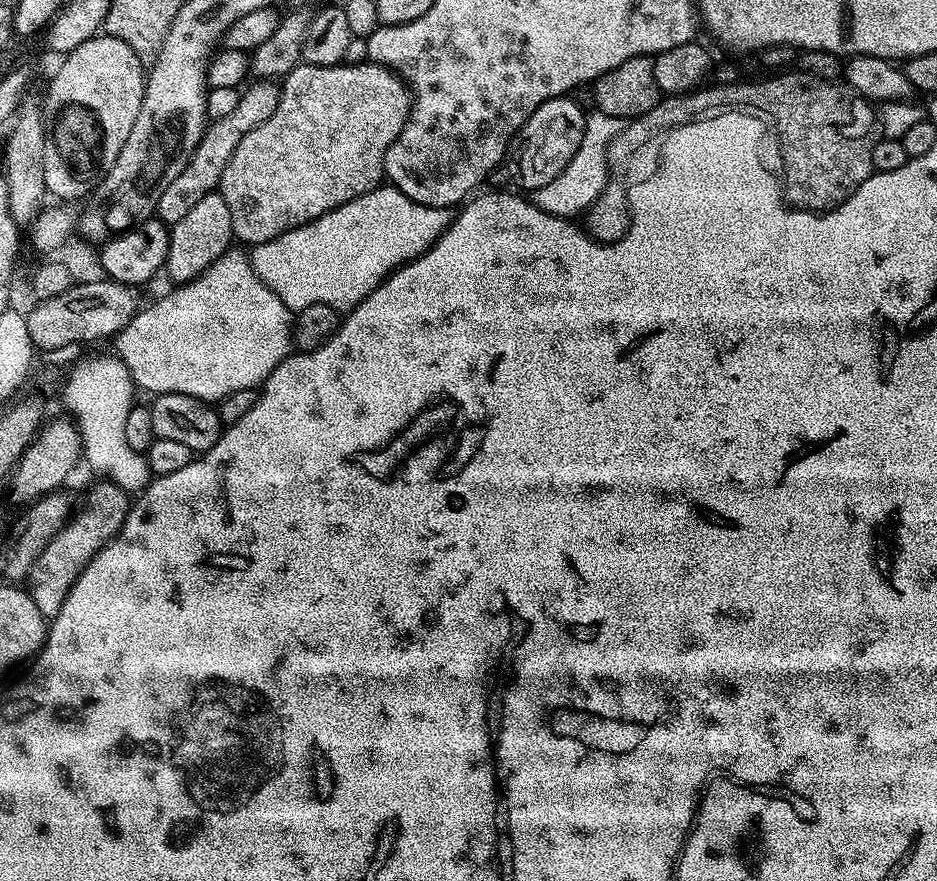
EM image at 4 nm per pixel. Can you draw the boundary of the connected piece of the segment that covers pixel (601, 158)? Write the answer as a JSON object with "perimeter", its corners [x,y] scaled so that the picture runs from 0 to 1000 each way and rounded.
{"perimeter":[[[639,125],[626,128],[621,152],[621,166],[613,170],[613,179],[604,184],[600,198],[583,207],[583,211],[567,215],[566,226],[583,243],[591,243],[603,247],[615,247],[615,244],[626,242],[648,211],[651,196],[649,196],[649,167],[654,157],[662,151],[664,137],[657,132],[652,132]]]}

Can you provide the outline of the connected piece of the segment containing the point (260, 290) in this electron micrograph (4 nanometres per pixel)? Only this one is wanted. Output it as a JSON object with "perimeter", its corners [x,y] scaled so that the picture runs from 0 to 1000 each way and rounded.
{"perimeter":[[[244,284],[238,291],[234,291],[211,316],[202,318],[200,322],[185,326],[182,329],[185,331],[177,333],[172,341],[164,342],[159,350],[150,348],[145,358],[142,359],[141,364],[123,383],[123,403],[127,404],[130,412],[137,418],[137,422],[141,426],[142,437],[146,442],[155,440],[156,444],[162,445],[161,447],[173,445],[199,447],[212,454],[233,456],[238,449],[244,449],[250,443],[263,443],[264,440],[276,442],[282,432],[285,431],[286,426],[313,398],[313,355],[303,346],[301,338],[297,338],[297,334],[292,334],[292,329],[288,329],[288,325],[284,325],[277,319],[275,311],[269,304],[268,294],[261,287],[259,291],[256,286]]]}

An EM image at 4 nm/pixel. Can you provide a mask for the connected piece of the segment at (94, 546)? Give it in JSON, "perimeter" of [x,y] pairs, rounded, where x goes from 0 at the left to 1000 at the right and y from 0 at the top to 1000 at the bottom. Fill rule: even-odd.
{"perimeter":[[[102,547],[94,558],[94,569],[69,593],[65,602],[54,612],[49,624],[36,638],[28,657],[28,670],[44,692],[47,700],[54,701],[66,692],[66,683],[75,674],[79,661],[92,647],[92,642],[130,602],[139,575],[138,560],[131,558],[125,549]]]}

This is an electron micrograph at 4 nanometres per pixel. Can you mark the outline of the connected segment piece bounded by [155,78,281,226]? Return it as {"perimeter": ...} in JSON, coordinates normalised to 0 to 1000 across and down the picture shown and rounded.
{"perimeter":[[[277,89],[272,93],[274,95],[266,94],[257,103],[254,120],[248,128],[241,129],[241,134],[225,137],[219,144],[218,154],[205,173],[194,198],[190,198],[190,202],[186,202],[186,207],[181,207],[177,216],[173,216],[173,225],[169,225],[165,244],[176,254],[182,257],[199,247],[199,243],[207,238],[207,234],[221,218],[232,217],[237,193],[241,193],[241,184],[245,184],[245,175],[254,170],[254,161],[258,161],[258,157],[263,157],[263,152],[267,152],[271,143],[280,143],[280,138],[284,138],[284,134],[288,134],[288,129],[297,125],[300,96],[286,89]]]}

